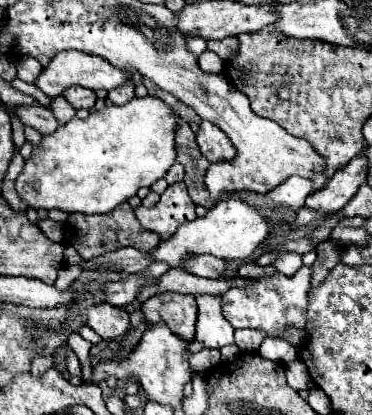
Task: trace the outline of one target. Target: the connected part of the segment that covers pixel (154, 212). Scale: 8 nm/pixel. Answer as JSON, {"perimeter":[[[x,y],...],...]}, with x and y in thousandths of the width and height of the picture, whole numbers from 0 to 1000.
{"perimeter":[[[468,441],[452,446],[452,455],[435,465],[430,484],[414,499],[366,499],[360,513],[371,523],[371,533],[403,552],[419,557],[435,576],[457,576],[484,542],[522,533],[527,513],[522,513],[522,489],[500,460],[500,446]]]}

